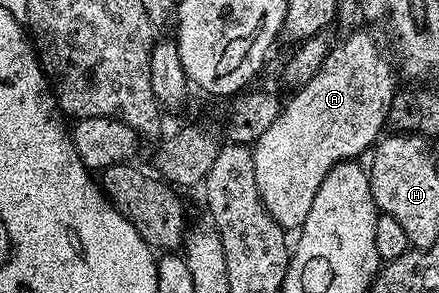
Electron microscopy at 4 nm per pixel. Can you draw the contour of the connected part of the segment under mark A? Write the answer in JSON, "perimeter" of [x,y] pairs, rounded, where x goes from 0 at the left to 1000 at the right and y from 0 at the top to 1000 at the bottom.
{"perimeter":[[[829,92],[793,116],[770,154],[765,143],[722,253],[699,287],[683,294],[661,345],[647,348],[626,420],[617,420],[617,433],[599,447],[585,491],[574,498],[581,638],[590,645],[599,706],[642,782],[683,785],[699,747],[699,720],[708,720],[708,693],[718,679],[718,652],[727,652],[727,625],[745,611],[745,584],[754,584],[754,570],[763,570],[770,549],[820,539],[820,522],[829,509],[831,519],[847,512],[854,485],[870,464],[868,437],[879,437],[886,379],[900,355],[895,314],[904,304],[904,276],[895,266],[900,222],[888,184],[879,181],[868,171],[856,119],[838,113]]]}

